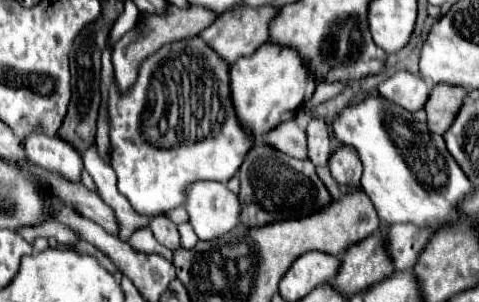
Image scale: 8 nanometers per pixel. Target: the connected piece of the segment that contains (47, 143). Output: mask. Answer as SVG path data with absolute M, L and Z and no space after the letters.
M36 129L26 137L24 149L28 149L28 159L36 165L44 169L56 169L58 173L64 173L68 181L80 181L80 171L84 167L82 155L70 143L58 137L48 137Z

